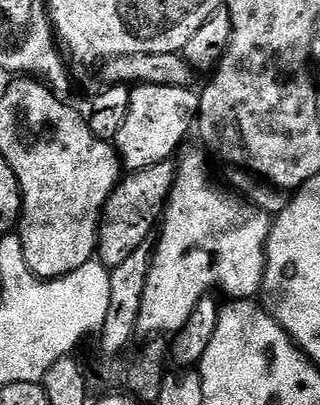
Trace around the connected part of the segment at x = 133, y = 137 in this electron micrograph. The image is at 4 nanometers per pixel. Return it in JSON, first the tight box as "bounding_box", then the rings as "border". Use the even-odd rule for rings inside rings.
{"bounding_box":[116,85,199,172],"border":[[[135,85],[130,91],[128,117],[124,119],[124,128],[120,128],[116,139],[123,167],[133,172],[171,161],[179,153],[178,145],[189,136],[190,130],[192,134],[195,129],[198,99],[199,95],[190,88]]]}

